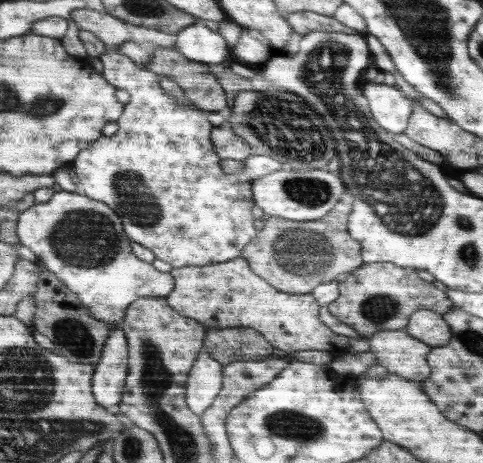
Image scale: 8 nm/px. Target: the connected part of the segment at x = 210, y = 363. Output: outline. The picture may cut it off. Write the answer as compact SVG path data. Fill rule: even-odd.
M201 351L194 360L186 381L186 401L196 414L202 415L212 405L222 386L223 365Z

